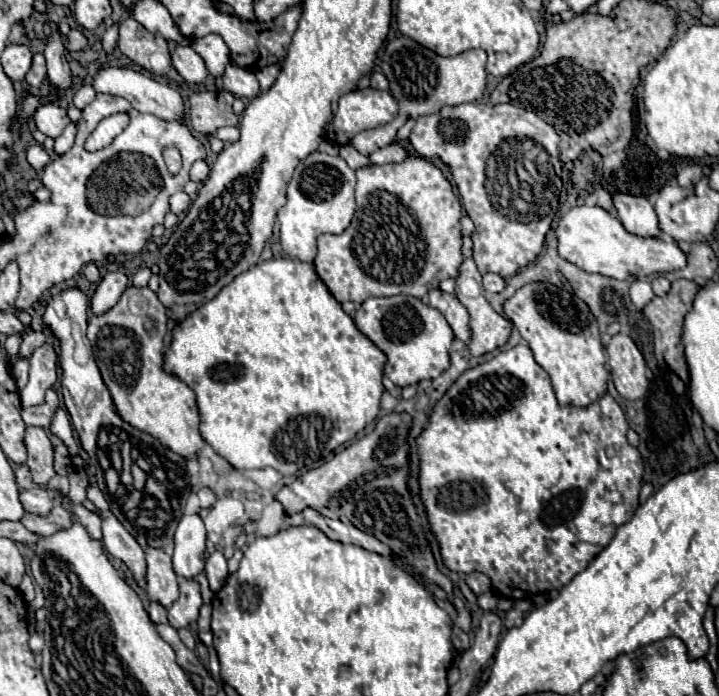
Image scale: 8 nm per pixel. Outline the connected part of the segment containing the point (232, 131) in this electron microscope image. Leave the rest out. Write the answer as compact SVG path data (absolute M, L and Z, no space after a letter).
M222 127L222 129L216 131L216 137L222 139L224 143L232 143L240 137L240 129L238 127Z

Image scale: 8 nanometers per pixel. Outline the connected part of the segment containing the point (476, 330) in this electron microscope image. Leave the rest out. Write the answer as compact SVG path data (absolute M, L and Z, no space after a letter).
M464 259L464 263L460 265L460 273L456 277L456 297L460 299L460 303L468 309L470 313L470 331L472 331L472 337L470 337L470 343L468 343L468 349L474 357L480 357L484 353L490 353L498 347L504 347L510 339L510 333L512 333L512 323L498 315L490 303L484 299L484 289L482 289L482 275L480 271L476 269L476 263L472 259Z

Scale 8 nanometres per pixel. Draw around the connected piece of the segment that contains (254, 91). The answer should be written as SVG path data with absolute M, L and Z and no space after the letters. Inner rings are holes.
M230 65L226 67L224 75L222 75L224 87L226 91L230 91L234 97L240 99L252 99L260 93L260 83L256 79L254 73L250 73L248 69L238 69L238 65Z

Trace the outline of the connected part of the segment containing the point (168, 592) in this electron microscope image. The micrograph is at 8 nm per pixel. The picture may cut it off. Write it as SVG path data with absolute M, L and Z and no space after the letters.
M146 549L146 595L150 601L170 609L178 599L178 581L172 569L172 559L162 549Z

